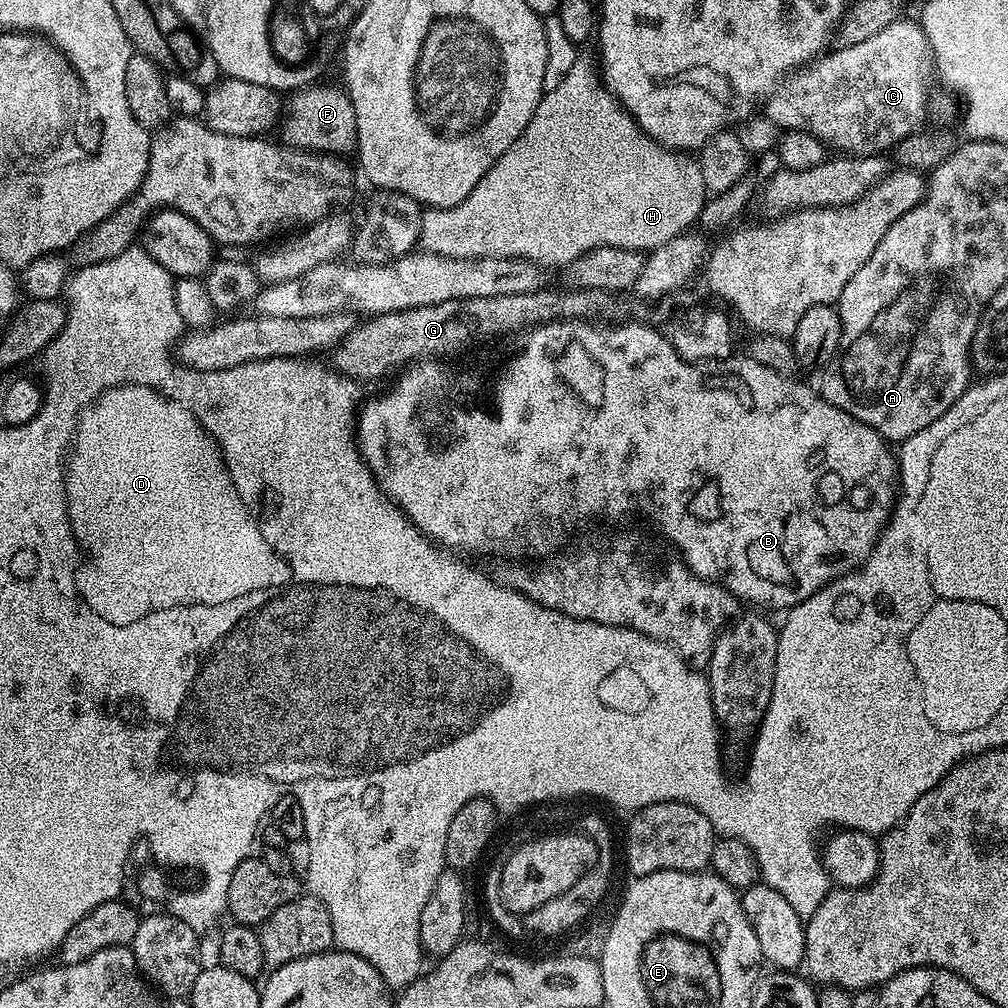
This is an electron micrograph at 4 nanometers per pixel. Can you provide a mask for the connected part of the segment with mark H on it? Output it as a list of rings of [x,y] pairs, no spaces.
[[[581,55],[570,66],[570,74],[558,86],[547,89],[538,106],[534,110],[534,118],[522,130],[522,134],[486,170],[486,174],[470,190],[470,194],[461,204],[453,208],[428,208],[420,217],[420,239],[419,247],[425,252],[432,252],[436,256],[445,256],[446,258],[458,258],[459,260],[481,260],[482,258],[522,258],[535,264],[543,266],[545,269],[559,269],[568,264],[574,258],[586,254],[595,248],[602,246],[614,246],[615,248],[625,248],[635,252],[647,253],[653,248],[661,248],[663,244],[668,244],[676,236],[683,236],[689,231],[691,224],[695,225],[700,218],[700,211],[706,199],[706,189],[702,178],[698,174],[698,164],[695,159],[687,160],[687,155],[681,154],[676,150],[669,150],[663,144],[652,140],[641,130],[638,122],[631,114],[621,108],[616,97],[604,87],[603,83],[597,82],[598,68],[588,56]]]

